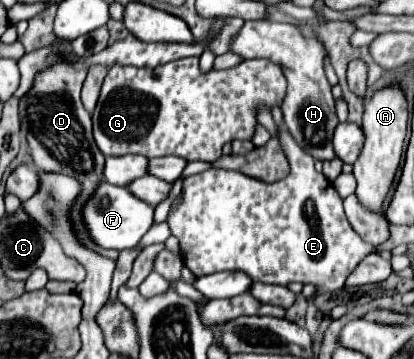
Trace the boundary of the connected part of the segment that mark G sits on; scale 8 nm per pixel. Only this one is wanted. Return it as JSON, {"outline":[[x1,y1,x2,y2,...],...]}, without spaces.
{"outline":[[182,58,156,68,112,66,104,78,98,104,92,112,94,140,104,156,144,154,146,158,180,156,188,162,214,162,222,154,222,146,232,140,252,140,258,126,258,108,282,106,286,98,286,76,282,68,270,60,244,60,230,70,210,70,206,74,198,68,198,58]]}

